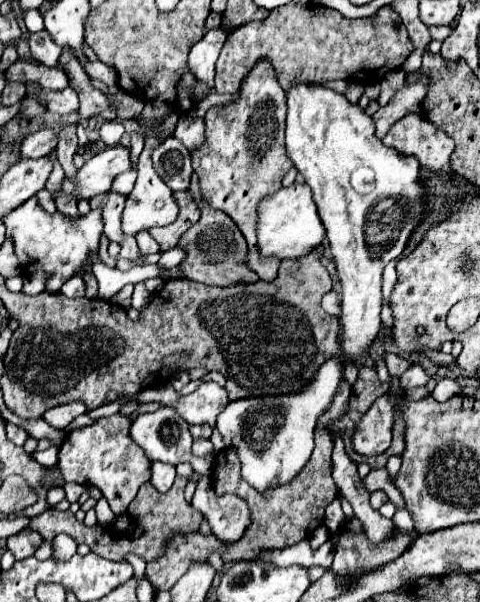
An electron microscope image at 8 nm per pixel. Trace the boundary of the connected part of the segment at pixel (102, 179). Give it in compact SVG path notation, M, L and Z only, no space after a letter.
M123 146L105 148L103 152L87 160L73 178L65 176L61 184L61 192L87 200L87 198L107 192L111 188L113 178L127 170L131 170L129 150Z

